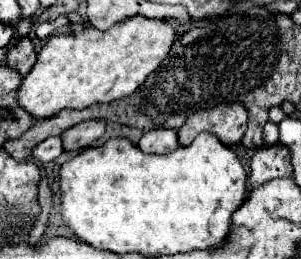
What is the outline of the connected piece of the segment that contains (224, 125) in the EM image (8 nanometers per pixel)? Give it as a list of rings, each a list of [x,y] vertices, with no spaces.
[[[221,104],[195,112],[187,118],[183,128],[177,132],[179,144],[189,146],[197,134],[213,132],[225,146],[239,144],[247,130],[247,110],[243,104]]]

